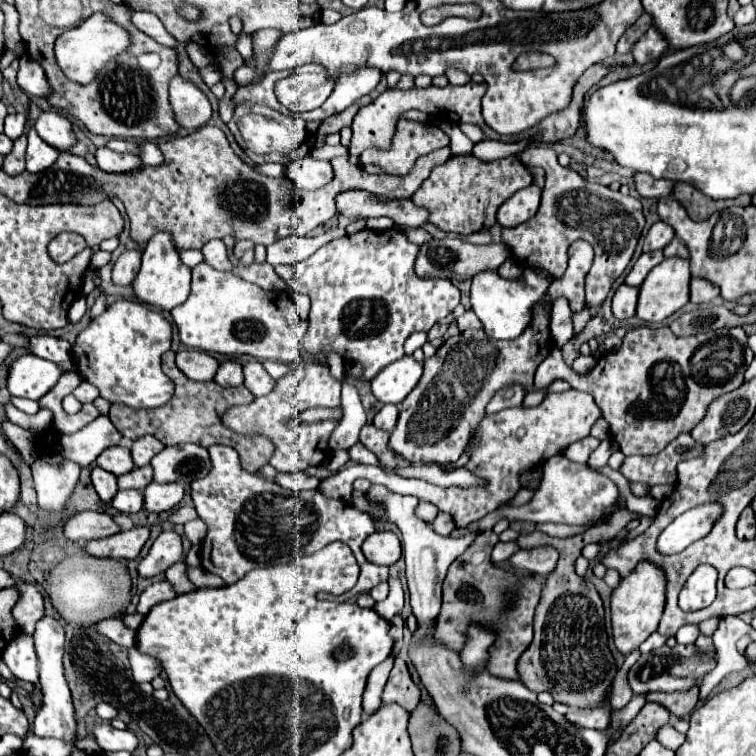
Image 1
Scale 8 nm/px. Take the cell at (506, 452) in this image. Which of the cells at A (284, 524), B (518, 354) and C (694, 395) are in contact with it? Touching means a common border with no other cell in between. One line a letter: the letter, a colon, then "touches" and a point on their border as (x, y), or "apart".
A: touches (331, 497)
B: touches (472, 432)
C: touches (592, 397)

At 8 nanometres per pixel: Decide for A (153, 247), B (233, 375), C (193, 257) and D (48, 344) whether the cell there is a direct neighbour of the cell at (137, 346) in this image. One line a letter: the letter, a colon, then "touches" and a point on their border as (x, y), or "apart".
A: touches (148, 304)
B: apart
C: apart
D: touches (73, 358)

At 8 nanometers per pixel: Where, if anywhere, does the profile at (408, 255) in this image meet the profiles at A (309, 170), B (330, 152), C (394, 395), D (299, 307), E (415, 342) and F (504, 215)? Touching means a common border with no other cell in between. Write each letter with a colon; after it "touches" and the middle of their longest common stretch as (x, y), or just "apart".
A: apart
B: apart
C: touches (386, 366)
D: touches (309, 302)
E: touches (409, 337)
F: apart

